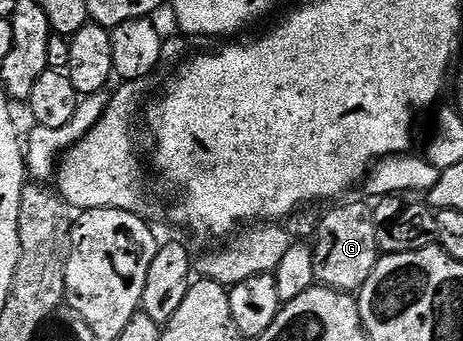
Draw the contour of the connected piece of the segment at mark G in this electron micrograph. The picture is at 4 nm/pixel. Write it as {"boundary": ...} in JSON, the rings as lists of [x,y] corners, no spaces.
{"boundary":[[[337,203],[320,220],[312,244],[316,284],[349,294],[359,293],[382,255],[378,230],[374,226],[373,205]]]}

